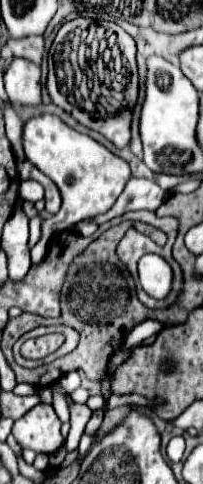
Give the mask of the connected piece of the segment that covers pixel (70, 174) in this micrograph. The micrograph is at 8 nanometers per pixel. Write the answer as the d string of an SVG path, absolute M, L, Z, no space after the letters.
M43 114L39 118L25 122L23 148L27 160L39 166L39 170L57 184L63 196L59 219L57 213L43 220L41 238L30 250L31 262L37 264L46 256L48 245L55 234L75 226L80 220L99 216L111 210L111 206L123 192L127 180L131 178L131 170L125 160L109 152L103 144L95 142L87 134L69 128L57 116L51 114Z

